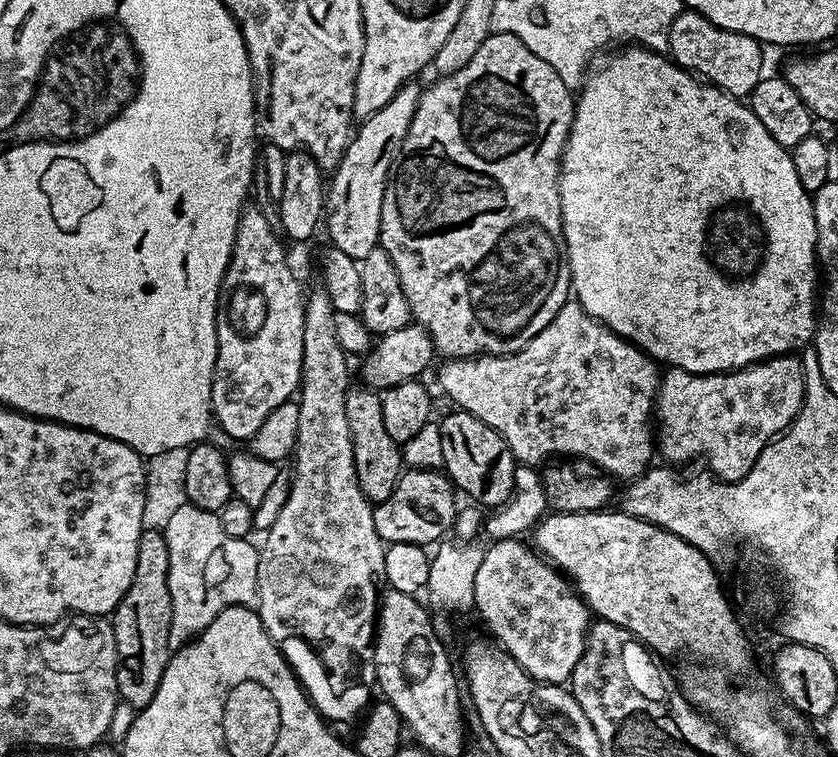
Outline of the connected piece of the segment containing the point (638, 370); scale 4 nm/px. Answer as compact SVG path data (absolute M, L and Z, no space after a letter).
M575 298L569 299L568 303L554 314L550 326L542 330L522 350L511 352L509 356L478 356L466 360L449 360L443 361L444 365L440 368L440 388L453 400L457 409L474 414L486 426L490 426L506 442L506 446L512 452L514 459L524 466L540 466L553 458L575 458L580 462L587 462L592 465L593 469L615 478L617 481L631 482L640 479L649 468L653 467L652 452L657 451L658 444L654 439L654 409L656 407L656 396L660 393L660 381L662 379L661 369L657 361L651 356L631 344L628 340L623 340L617 332L611 332L607 326L594 319Z

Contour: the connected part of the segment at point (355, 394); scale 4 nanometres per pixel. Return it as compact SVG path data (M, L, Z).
M367 386L359 387L349 387L346 394L346 423L350 426L358 486L367 500L378 505L386 502L386 498L394 494L394 486L398 486L402 471L402 448L394 442L394 438L390 438L386 426L382 426L381 393Z

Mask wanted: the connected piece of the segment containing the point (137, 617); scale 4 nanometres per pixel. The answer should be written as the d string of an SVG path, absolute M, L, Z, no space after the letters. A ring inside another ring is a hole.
M146 530L138 542L138 562L134 566L134 578L130 590L118 602L116 611L111 613L110 623L116 639L116 690L121 701L124 700L139 710L158 694L162 674L168 668L170 649L170 622L172 603L170 602L170 554L166 550L163 531Z

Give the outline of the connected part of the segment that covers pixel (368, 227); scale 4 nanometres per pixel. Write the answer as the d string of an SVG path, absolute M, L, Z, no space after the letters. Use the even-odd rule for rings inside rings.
M416 82L403 84L373 116L363 117L364 124L352 132L340 164L331 173L326 184L324 198L323 227L328 227L331 247L350 254L357 262L366 258L370 250L380 243L380 223L382 222L382 198L386 194L388 177L394 167L394 154L404 147L404 139L410 130L414 110L418 110L421 85ZM393 152L393 156L392 156Z

